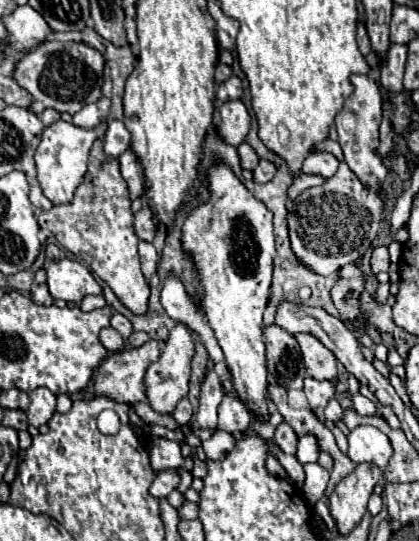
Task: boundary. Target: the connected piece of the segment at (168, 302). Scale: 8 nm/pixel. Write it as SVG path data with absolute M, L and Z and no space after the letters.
M173 275L167 277L167 281L161 289L161 303L163 303L163 307L171 319L185 323L199 333L199 337L207 345L207 353L209 353L209 359L213 363L223 363L223 351L219 347L211 327L207 325L203 311L193 307L193 303L189 301L189 297L185 293L183 283L179 279L175 279Z

